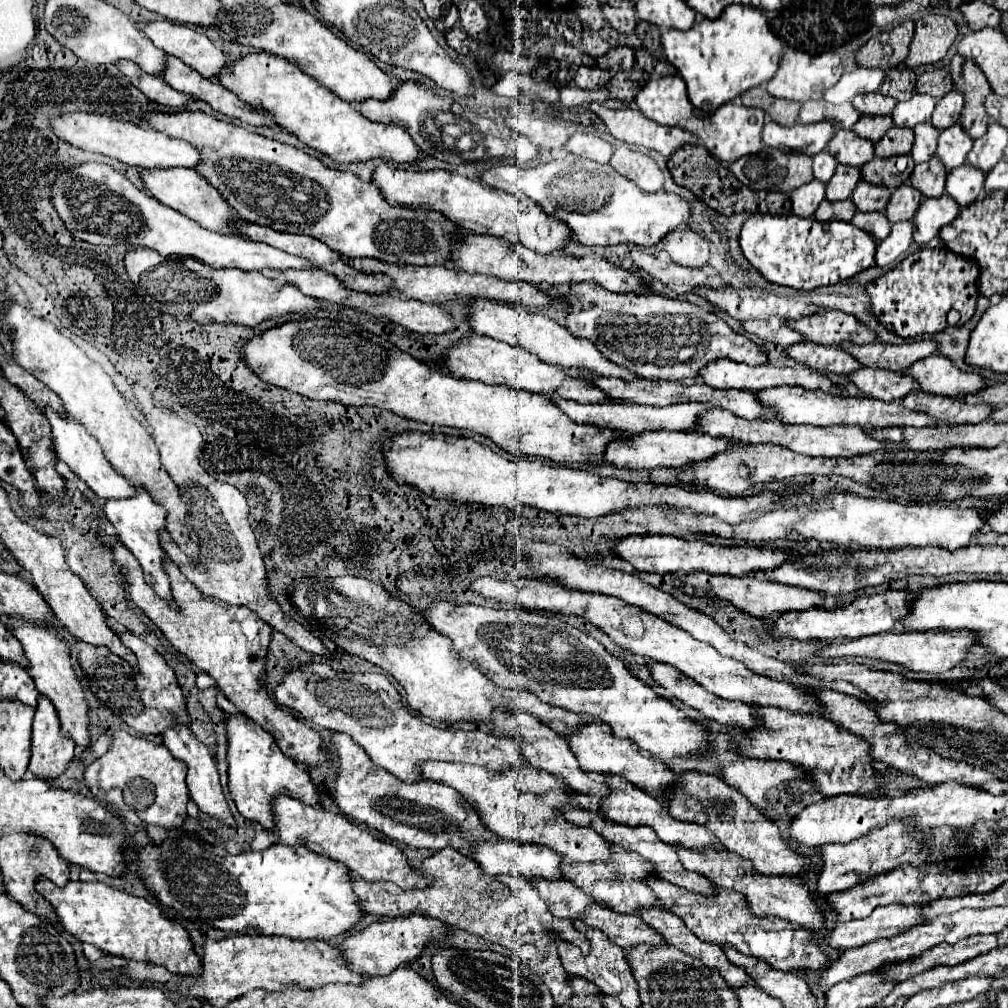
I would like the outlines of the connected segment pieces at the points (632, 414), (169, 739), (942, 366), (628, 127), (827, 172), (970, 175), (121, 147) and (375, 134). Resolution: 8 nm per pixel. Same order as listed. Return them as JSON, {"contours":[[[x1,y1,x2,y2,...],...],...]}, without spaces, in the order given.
{"contours":[[[566,399,552,401,576,423,588,423,602,429,612,431,626,431,626,433,642,433,642,431,688,431,696,423,696,415,712,409,708,403,686,403,686,405,670,405,670,407,648,407,648,405,634,405,634,403,588,403,580,405]],[[188,727,168,729,168,731,164,733,164,745,170,749,170,753,172,753,176,759,180,759,180,761,184,761,184,763,188,765,188,777,186,777,186,781,188,781,188,789,190,789,190,799,196,803,196,807,198,807,202,813,206,813,206,815,218,819,218,821,224,823,226,827,236,827,236,821,234,821,234,817,232,817,232,813,230,813,230,809,228,809,228,803,226,803,226,799,224,799,220,781,218,781,216,761,212,759,210,751,198,741,198,737,194,737]],[[934,353,926,359,920,359,902,375,910,375,918,381,920,391,930,395,944,395,944,397,962,397,984,387,984,381,976,373,960,371,952,365,952,361,940,353]],[[590,103,590,109,604,121,604,125,608,127,610,135,616,137,618,141,624,141,628,145,638,145,638,147,644,147,644,149,654,149,658,151,662,157,670,157,678,147,690,143,690,145,696,145,698,143,698,137,690,131,684,131,684,129,678,129,678,127,664,127,648,117,644,117,634,105,628,105,628,107,622,107,622,109,608,109,600,103]],[[824,149,822,153,814,155,814,177,826,183,826,181,834,175,836,165,838,165,838,163,834,161,834,157]],[[964,163,962,167,956,167,948,173,946,179,946,195,952,197,960,209,968,207,970,203,984,199,984,173,978,171,978,167,972,167]],[[64,113,56,119,50,119,50,127,58,139,92,153,100,153,106,157,114,157,122,163,154,169,154,167,196,167,200,163,200,153,186,141,170,137,166,133,158,133,154,129,138,127,136,123,118,121,108,115,94,115,94,113]],[[250,53,238,61,230,61,218,73,218,81,254,109,260,107,262,111,268,111,280,129,296,135,308,147,326,153,336,163,386,157,402,165,420,157,420,151,406,129,398,125,374,123,362,117,348,101,336,97,332,91,282,57,274,57,270,53]]]}

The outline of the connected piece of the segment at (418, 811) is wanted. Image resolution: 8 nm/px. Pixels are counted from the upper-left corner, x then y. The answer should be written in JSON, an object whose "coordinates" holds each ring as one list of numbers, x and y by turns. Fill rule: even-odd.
{"coordinates":[[334,733,332,745,340,755,340,773,338,773,338,779,328,779,328,787,330,787,330,793,336,801,336,805,350,819,354,819,358,823,366,823,368,827,382,831,390,839,410,845,410,847,418,847,418,849,426,847,426,849,440,851,444,847,454,847,462,855,470,855,470,843,474,843,474,839,492,839,492,831,478,819,478,813,474,811,474,807,470,807,470,803,452,787,440,785,440,783,428,781,428,779,422,779,416,783,402,783,388,771,382,771,382,767,376,767,368,759,368,755,362,751,362,747,358,747,344,733]]}

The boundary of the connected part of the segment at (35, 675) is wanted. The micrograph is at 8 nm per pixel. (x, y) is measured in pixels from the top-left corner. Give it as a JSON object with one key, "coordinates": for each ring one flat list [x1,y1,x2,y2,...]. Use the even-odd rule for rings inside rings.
{"coordinates":[[2,617,4,623,10,625,10,631,20,639,26,659,30,661,28,675,34,679,36,689,46,695,52,705,58,711,62,733,68,735,68,739,74,739,74,743,82,749,90,745,90,719,88,719,88,703,84,697,84,689,80,685,80,679,76,677,72,663,70,663,70,643,62,637,60,631,52,627,34,627,28,621,22,619,8,619]]}

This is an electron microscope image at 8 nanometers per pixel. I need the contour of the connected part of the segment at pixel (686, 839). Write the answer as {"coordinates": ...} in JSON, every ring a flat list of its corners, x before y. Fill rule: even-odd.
{"coordinates":[[608,775,606,785,612,787,612,793,602,799,602,811,612,821,624,823,624,825,648,825,656,831,656,835,664,843,684,847,684,849,690,849,690,851,724,851,724,845,720,843,720,839,710,829,706,829,702,825,696,825,696,823,682,823,682,821,674,819,664,805,660,805,654,797,646,795,642,789,628,783,626,779,616,777,616,775]]}

